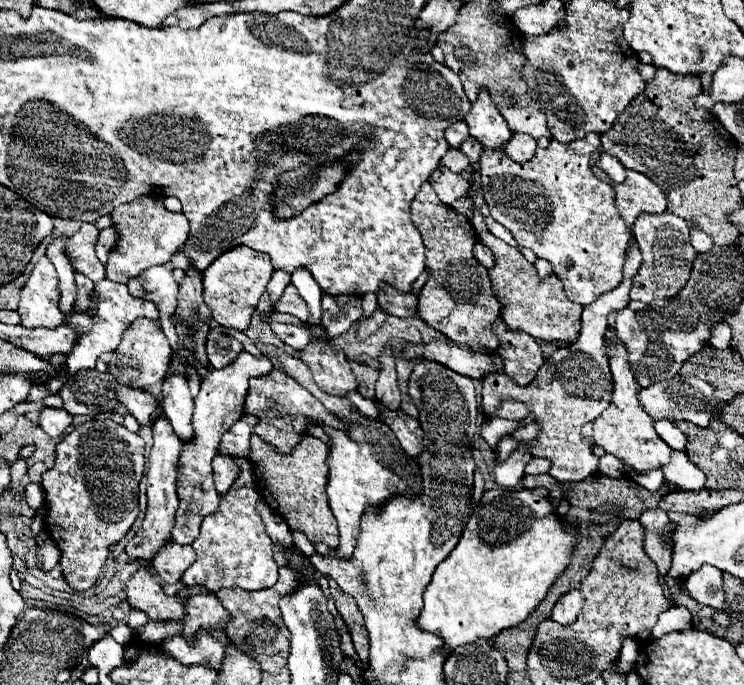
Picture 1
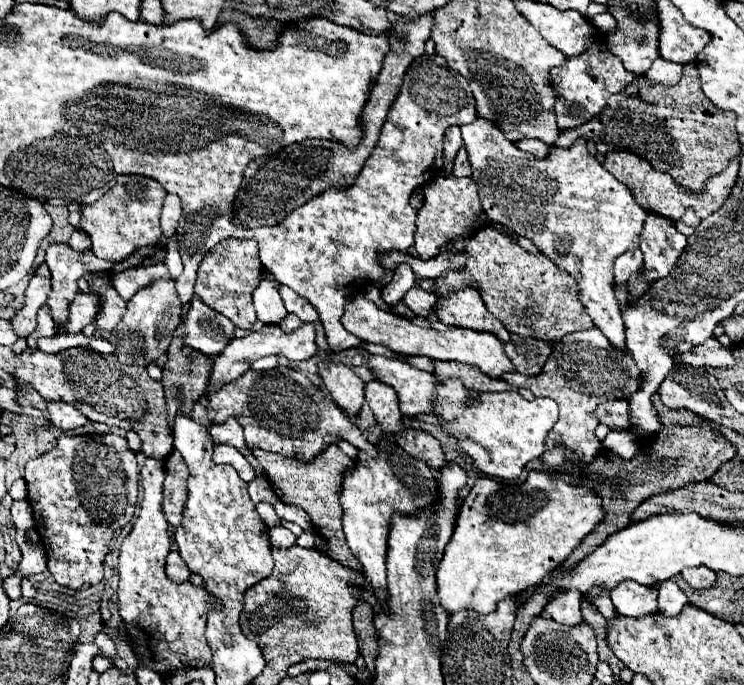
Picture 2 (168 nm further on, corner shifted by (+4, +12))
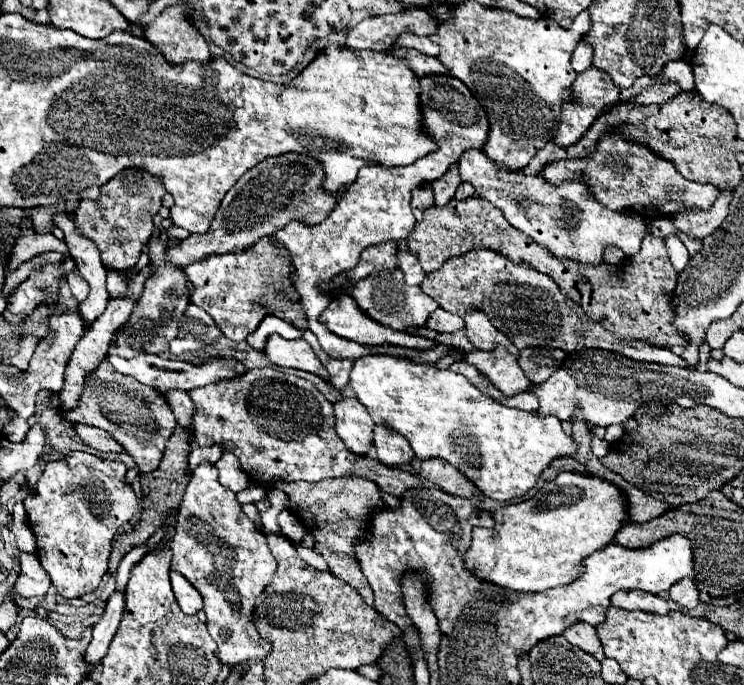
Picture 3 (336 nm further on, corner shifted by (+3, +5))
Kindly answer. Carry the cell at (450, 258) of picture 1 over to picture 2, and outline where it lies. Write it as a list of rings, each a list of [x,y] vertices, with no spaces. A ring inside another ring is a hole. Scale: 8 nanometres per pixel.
[[[475,288],[457,290],[445,298],[439,298],[435,312],[445,326],[459,326],[459,328],[491,332],[501,342],[511,338],[505,326],[487,310],[487,306],[483,304],[479,296],[479,290]]]

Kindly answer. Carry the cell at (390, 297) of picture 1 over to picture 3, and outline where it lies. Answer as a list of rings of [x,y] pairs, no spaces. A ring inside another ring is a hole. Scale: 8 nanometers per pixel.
[[[436,309],[428,321],[426,321],[426,327],[434,329],[434,331],[446,331],[446,333],[454,333],[458,329],[464,329],[464,321],[460,315],[454,315],[454,313],[448,313],[444,309]]]

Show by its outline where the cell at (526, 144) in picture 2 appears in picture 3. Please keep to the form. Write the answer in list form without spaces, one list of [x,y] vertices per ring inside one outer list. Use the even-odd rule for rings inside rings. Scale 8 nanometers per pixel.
[[[604,135],[600,139],[600,147],[588,159],[566,159],[566,161],[552,161],[546,163],[540,175],[550,183],[562,183],[576,177],[588,177],[588,185],[600,203],[612,207],[614,211],[630,209],[644,219],[658,219],[658,217],[672,217],[682,209],[710,209],[718,197],[718,189],[712,185],[700,185],[694,181],[684,179],[670,161],[660,159],[652,151],[646,151],[644,145],[628,143],[618,135]]]

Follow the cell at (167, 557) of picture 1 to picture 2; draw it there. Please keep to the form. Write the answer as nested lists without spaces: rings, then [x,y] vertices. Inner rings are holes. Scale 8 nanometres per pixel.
[[[173,550],[169,556],[167,556],[167,576],[177,582],[177,584],[183,584],[183,582],[189,582],[189,576],[191,576],[191,570],[187,568],[187,564],[183,564],[181,556],[177,550]]]

